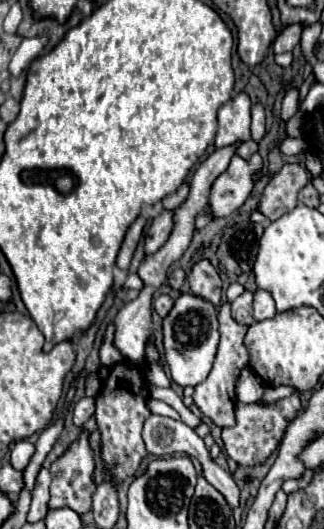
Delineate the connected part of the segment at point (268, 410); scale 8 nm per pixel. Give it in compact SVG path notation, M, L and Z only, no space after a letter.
M291 394L287 398L281 398L273 404L263 404L263 402L253 402L253 404L243 404L237 402L235 404L235 420L237 424L231 428L225 428L221 438L227 450L227 456L231 460L235 460L237 464L243 466L255 466L255 464L263 464L267 460L267 456L275 450L277 442L283 438L283 432L287 428L287 424L297 416L301 408L299 402L299 394Z

